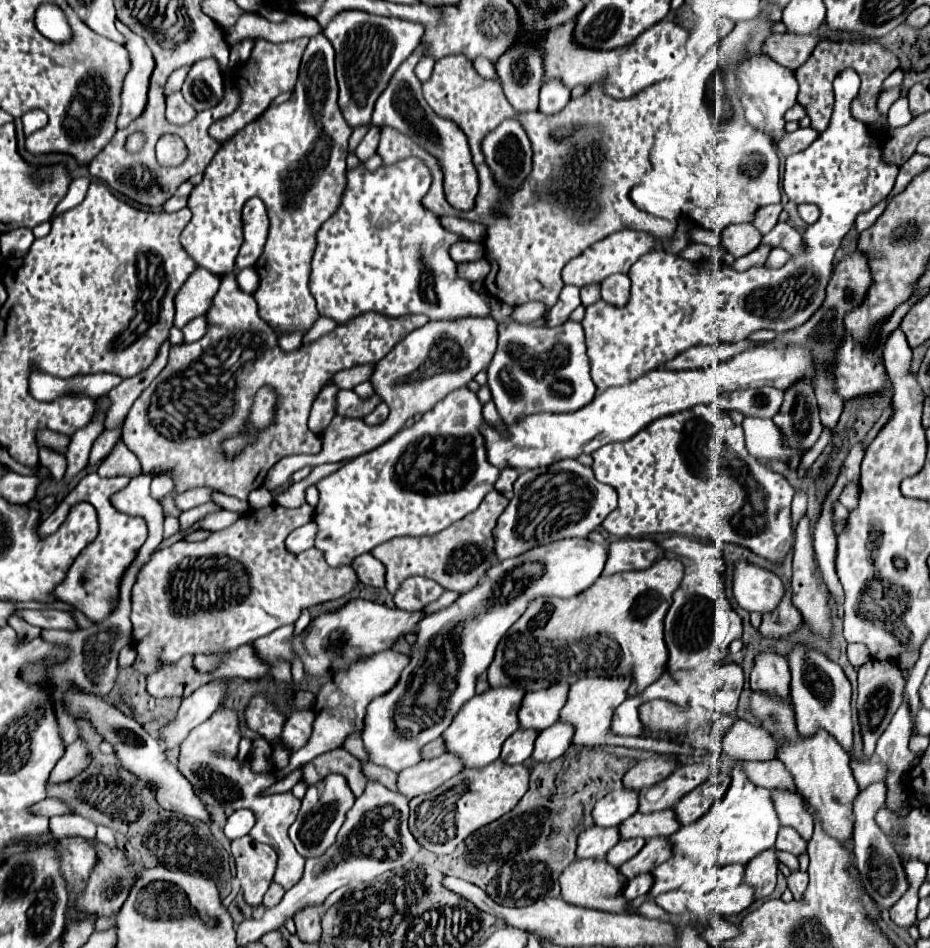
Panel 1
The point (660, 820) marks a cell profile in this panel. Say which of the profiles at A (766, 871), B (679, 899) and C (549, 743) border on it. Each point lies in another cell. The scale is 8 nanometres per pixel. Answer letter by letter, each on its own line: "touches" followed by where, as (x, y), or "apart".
A: apart
B: apart
C: apart

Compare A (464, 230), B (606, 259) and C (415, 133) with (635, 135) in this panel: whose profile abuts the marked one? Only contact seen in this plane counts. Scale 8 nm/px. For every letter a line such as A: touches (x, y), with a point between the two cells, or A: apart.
A: touches (469, 220)
B: touches (604, 238)
C: touches (439, 166)

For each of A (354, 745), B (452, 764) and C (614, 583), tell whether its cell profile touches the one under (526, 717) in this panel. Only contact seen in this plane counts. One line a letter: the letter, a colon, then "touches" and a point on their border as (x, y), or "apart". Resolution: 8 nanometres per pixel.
A: apart
B: apart
C: touches (547, 687)

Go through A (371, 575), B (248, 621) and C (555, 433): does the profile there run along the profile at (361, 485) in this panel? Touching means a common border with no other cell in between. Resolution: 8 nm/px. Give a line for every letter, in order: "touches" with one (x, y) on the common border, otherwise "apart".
A: touches (358, 556)
B: touches (327, 561)
C: touches (486, 449)

